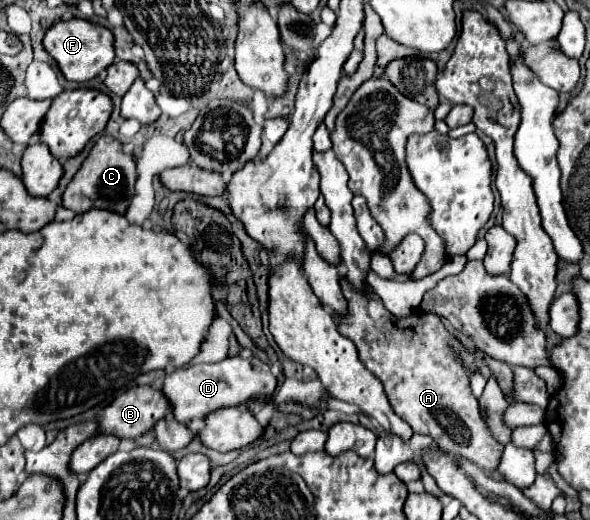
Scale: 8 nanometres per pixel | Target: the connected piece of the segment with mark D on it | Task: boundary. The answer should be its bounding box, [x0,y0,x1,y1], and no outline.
[161,356,277,436]

